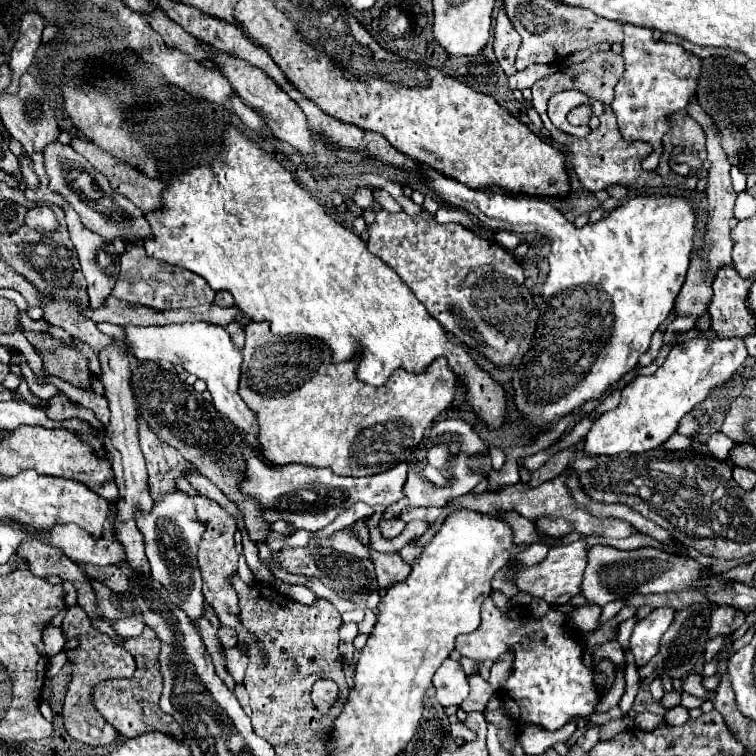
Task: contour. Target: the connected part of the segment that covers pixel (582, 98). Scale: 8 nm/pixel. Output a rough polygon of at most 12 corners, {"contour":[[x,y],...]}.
{"contour":[[562,90],[548,100],[548,118],[572,136],[588,136],[590,126],[572,126],[566,116],[588,104],[594,116],[602,104],[580,90]]}

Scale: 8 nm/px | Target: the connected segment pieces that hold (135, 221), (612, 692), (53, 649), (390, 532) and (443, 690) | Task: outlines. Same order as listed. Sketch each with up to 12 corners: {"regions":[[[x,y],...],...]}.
{"regions":[[[44,146],[50,190],[106,242],[144,246],[144,212],[72,146]],[[619,666],[612,687],[602,695],[595,712],[618,705],[625,691],[625,667]],[[50,624],[42,628],[46,654],[62,652],[62,630]],[[400,518],[396,522],[380,522],[384,538],[394,538],[406,524]],[[442,662],[432,682],[442,706],[460,706],[470,692],[462,666]]]}

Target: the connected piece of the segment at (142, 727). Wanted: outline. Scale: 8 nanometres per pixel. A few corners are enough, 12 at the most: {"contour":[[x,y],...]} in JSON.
{"contour":[[150,630],[124,638],[132,678],[92,692],[98,714],[124,738],[182,728],[158,706],[160,640]]}

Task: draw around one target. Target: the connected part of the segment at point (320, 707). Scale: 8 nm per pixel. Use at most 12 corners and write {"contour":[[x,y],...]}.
{"contour":[[316,680],[312,702],[318,712],[330,712],[338,700],[334,680]]}

